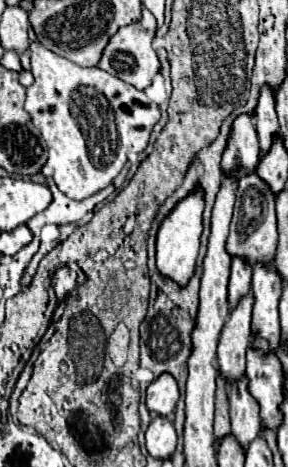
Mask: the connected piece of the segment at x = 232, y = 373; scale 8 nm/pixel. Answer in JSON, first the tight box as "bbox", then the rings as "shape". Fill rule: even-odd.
{"bbox":[217,294,255,382],"shape":[[[247,294],[247,298],[229,312],[229,320],[219,338],[217,362],[227,382],[239,380],[245,372],[245,350],[251,336],[251,302],[255,302],[255,298]]]}

